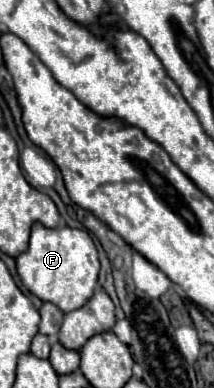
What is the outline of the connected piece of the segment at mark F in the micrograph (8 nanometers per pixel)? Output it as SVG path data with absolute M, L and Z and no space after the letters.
M35 224L31 230L29 250L17 256L17 274L23 286L43 302L55 304L63 314L77 310L89 302L97 288L99 260L97 248L85 230L77 228L45 228Z

